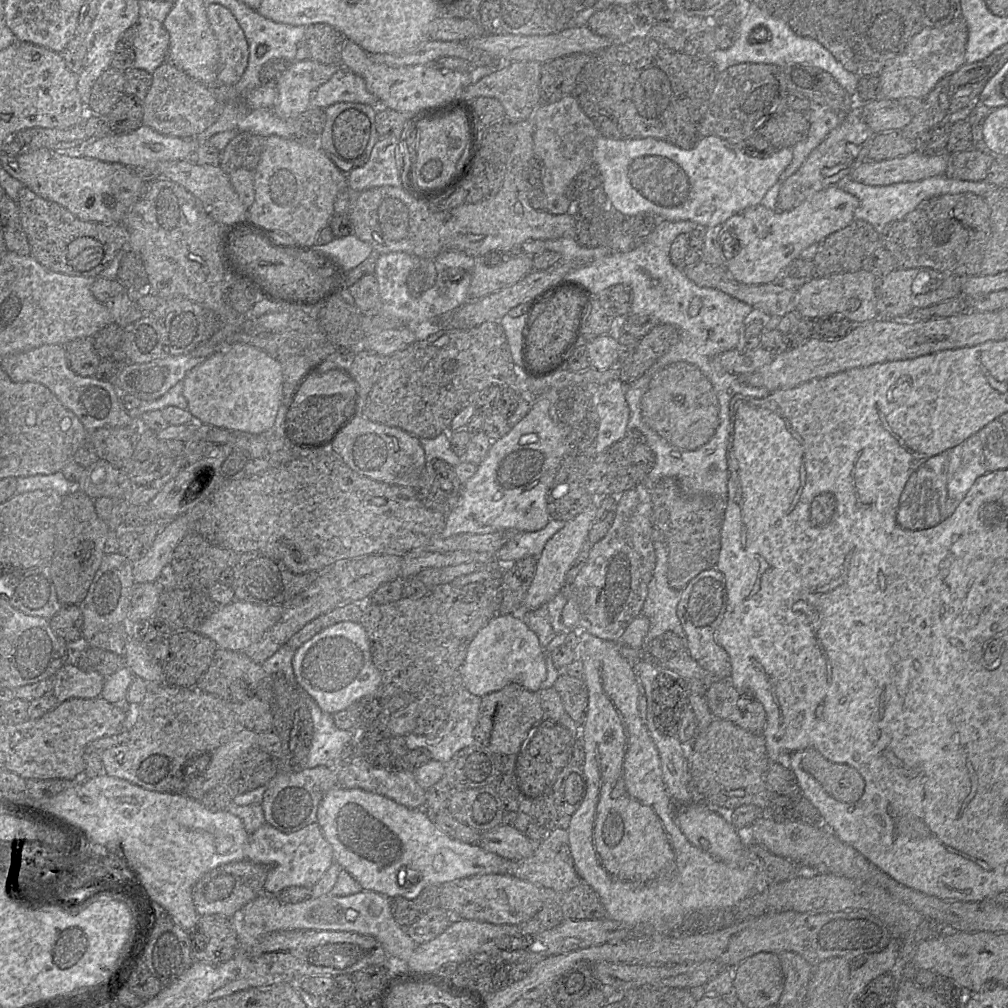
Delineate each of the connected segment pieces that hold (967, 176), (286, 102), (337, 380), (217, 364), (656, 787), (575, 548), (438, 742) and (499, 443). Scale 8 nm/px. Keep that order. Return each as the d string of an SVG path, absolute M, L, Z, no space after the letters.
M978 150L950 154L945 176L962 181L984 181L994 158Z
M311 60L293 61L276 82L278 97L272 110L281 119L299 117L310 107L311 92L326 83L341 67Z
M347 371L308 373L293 398L285 418L285 435L296 442L314 443L329 438L350 415L356 385Z
M245 343L222 346L192 368L182 381L187 410L197 423L251 434L261 434L273 427L284 383L281 362Z
M578 631L577 659L583 664L584 678L588 691L588 708L586 718L580 727L580 738L583 741L585 760L581 767L586 779L587 790L580 807L570 816L568 833L569 849L574 868L581 880L590 886L599 896L606 910L606 918L627 923L643 924L643 933L673 933L678 932L686 916L699 910L732 910L739 903L753 895L761 886L761 878L757 868L752 864L736 866L719 860L709 853L694 846L680 830L675 820L675 806L663 781L661 763L658 750L648 732L646 724L638 713L639 690L636 676L631 665L620 652L620 642L613 642L598 638L586 631Z
M597 500L588 506L583 512L570 521L567 521L563 528L557 531L546 543L542 553L536 560L536 571L528 591L526 592L522 611L535 610L552 600L565 584L566 574L575 559L579 556L585 542L591 524L596 516Z
M462 686L456 689L451 698L452 707L445 727L435 735L406 735L409 751L426 748L432 760L447 764L458 751L475 744L473 732L482 697L471 694Z
M548 390L534 398L525 417L503 437L491 442L485 458L477 465L475 474L463 484L458 504L446 515L443 538L459 534L536 532L548 524L550 518L546 510L546 494L565 453L569 430L569 427L553 419L553 403L558 391Z

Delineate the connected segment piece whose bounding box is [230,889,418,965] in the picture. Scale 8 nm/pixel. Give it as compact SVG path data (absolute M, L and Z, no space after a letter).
M362 890L349 896L329 894L309 897L298 903L284 903L277 895L262 893L230 917L242 948L248 948L265 935L275 931L300 929L347 931L374 937L384 948L392 964L405 965L417 947L391 913L390 898L383 894Z

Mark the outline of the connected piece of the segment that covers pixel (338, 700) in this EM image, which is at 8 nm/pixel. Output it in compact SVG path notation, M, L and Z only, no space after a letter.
M353 622L337 623L304 643L295 652L293 670L302 688L331 715L365 696L376 695L382 680L372 661L367 633L360 623Z

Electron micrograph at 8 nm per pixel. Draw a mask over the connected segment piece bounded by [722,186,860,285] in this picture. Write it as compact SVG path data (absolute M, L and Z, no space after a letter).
M831 186L815 193L790 211L780 212L757 205L735 214L722 224L723 231L733 236L736 245L735 255L725 260L725 268L741 284L776 282L803 250L848 226L854 220L854 212L859 205L858 198Z

